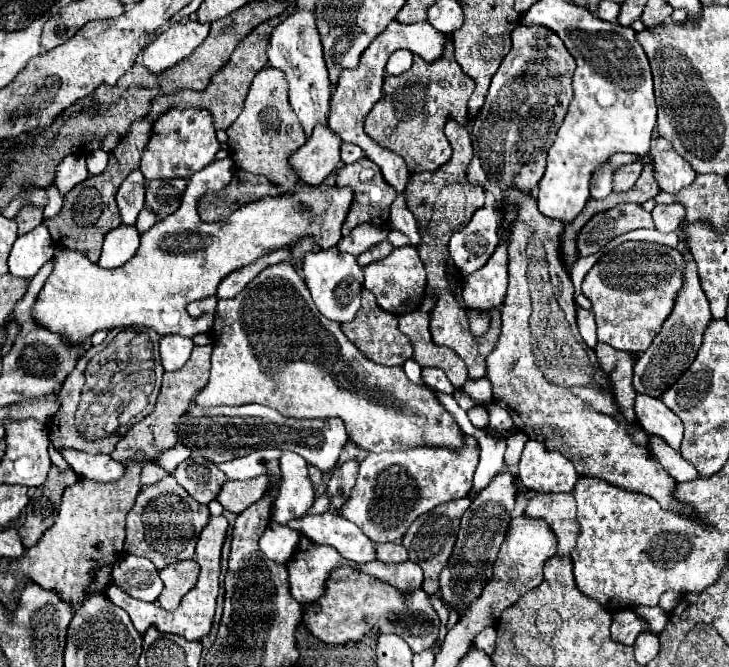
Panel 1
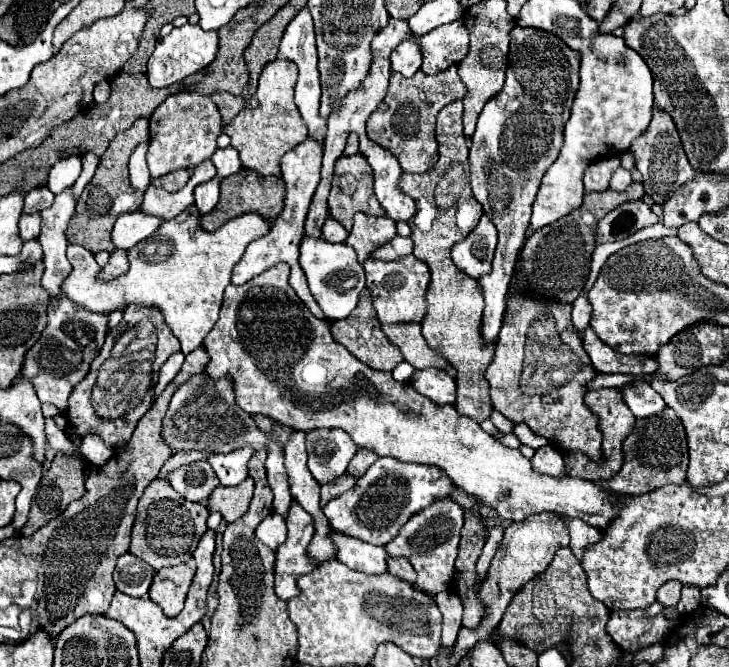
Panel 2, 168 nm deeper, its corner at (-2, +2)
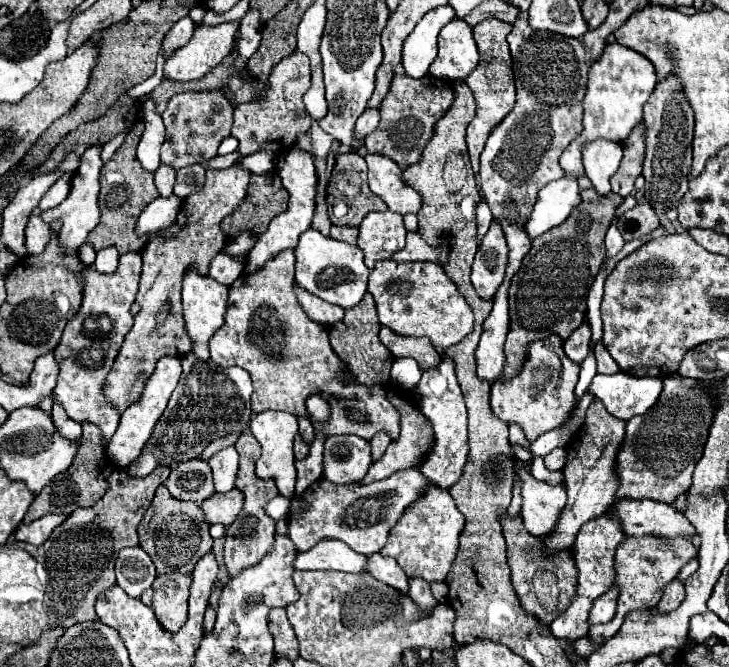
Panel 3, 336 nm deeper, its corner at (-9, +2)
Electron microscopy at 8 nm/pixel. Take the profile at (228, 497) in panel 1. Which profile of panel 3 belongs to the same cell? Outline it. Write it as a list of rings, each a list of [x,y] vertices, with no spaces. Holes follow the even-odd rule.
[[[238,488],[226,492],[226,494],[216,492],[206,502],[202,502],[206,522],[210,522],[210,524],[220,522],[224,526],[230,526],[236,520],[242,506],[244,506],[244,498],[242,498],[242,492]]]

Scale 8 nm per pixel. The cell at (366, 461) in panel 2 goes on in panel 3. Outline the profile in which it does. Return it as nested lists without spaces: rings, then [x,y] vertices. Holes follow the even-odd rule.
[[[380,432],[380,434],[376,434],[372,440],[370,440],[370,446],[372,446],[372,460],[376,462],[378,458],[382,458],[382,454],[386,452],[386,446],[390,444],[390,438],[384,434],[384,432]]]

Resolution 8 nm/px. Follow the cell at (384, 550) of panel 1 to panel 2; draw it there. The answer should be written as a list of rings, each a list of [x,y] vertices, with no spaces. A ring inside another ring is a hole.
[[[389,558],[389,560],[387,560],[387,564],[389,564],[389,572],[391,572],[393,576],[397,576],[397,578],[401,578],[401,580],[409,582],[411,586],[415,586],[417,574],[415,574],[413,566],[409,566],[407,558]]]

